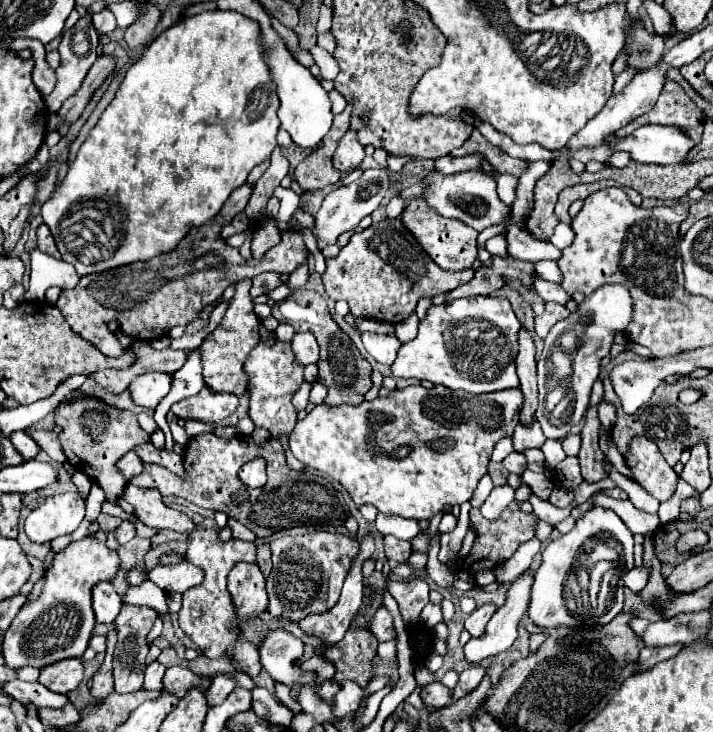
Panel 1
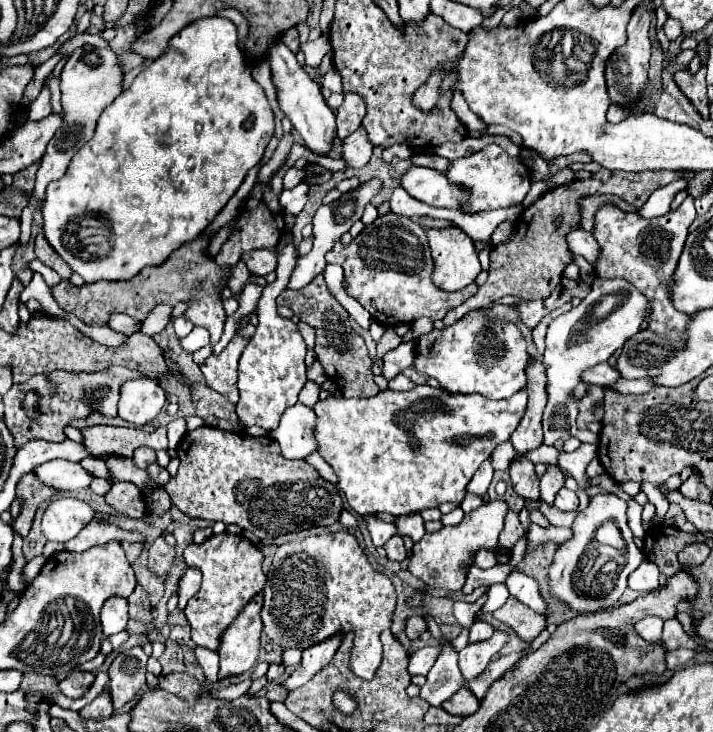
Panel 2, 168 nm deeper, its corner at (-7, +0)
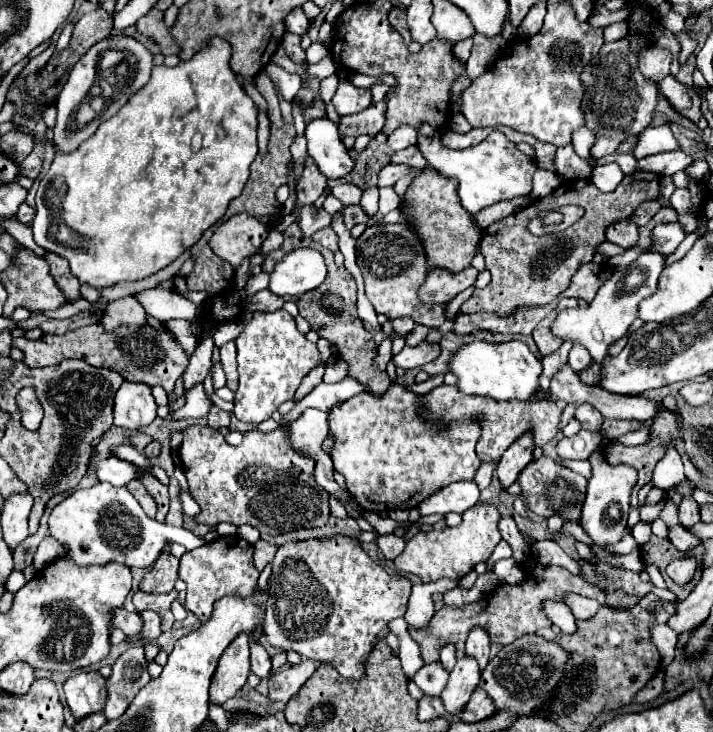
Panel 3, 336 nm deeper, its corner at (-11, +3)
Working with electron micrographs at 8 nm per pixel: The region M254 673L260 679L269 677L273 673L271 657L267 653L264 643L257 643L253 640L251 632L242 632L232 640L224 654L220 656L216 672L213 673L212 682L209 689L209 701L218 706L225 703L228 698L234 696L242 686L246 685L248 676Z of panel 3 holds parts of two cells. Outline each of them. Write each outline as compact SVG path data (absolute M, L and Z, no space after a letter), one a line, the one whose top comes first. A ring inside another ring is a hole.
M242 632L232 640L224 654L220 656L216 672L213 673L209 689L209 701L218 706L234 696L246 685L251 675L251 632Z
M255 640L251 642L250 664L251 673L254 673L260 679L269 677L273 673L271 657L267 653L264 643L257 643Z

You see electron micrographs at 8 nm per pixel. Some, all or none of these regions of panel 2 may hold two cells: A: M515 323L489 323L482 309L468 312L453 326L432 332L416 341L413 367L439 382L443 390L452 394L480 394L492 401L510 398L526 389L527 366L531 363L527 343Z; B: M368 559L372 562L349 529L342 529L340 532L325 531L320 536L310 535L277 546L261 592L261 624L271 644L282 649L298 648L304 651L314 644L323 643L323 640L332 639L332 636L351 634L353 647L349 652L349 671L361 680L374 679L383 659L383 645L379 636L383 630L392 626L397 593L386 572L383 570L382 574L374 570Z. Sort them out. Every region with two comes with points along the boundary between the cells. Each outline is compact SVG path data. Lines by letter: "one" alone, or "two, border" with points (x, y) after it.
A: one
B: one

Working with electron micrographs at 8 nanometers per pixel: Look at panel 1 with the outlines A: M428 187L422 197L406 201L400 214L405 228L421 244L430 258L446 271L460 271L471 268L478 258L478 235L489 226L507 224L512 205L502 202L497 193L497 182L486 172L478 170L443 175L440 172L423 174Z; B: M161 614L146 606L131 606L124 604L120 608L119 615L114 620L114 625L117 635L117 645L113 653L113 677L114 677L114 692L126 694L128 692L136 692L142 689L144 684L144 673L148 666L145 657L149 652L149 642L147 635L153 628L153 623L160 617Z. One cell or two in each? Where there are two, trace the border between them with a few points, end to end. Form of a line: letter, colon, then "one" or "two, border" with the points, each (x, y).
A: two, border (422, 197), (442, 215), (459, 219), (479, 232)
B: one

